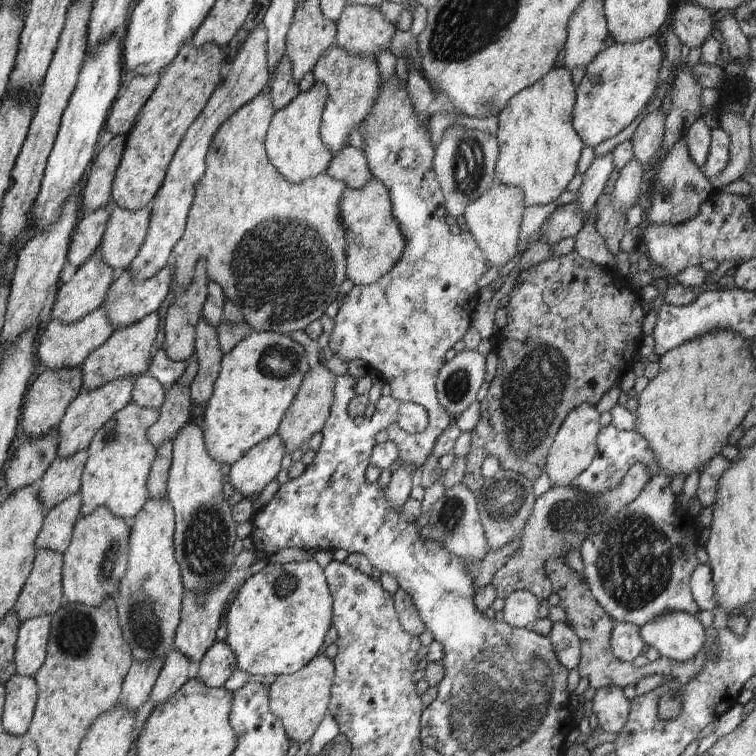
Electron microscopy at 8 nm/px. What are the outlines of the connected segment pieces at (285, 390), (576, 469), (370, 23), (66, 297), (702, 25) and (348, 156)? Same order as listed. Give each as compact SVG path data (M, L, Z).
M253 331L221 358L220 372L204 412L203 435L209 455L220 464L232 466L245 452L272 436L279 429L282 417L291 407L304 375L309 371L306 350L288 335L272 331Z
M591 403L579 404L565 416L546 457L544 472L551 478L552 484L570 486L574 478L590 466L597 455L597 436L602 427L599 420L600 413Z
M348 2L335 23L337 30L336 42L339 47L352 55L368 55L374 58L379 50L389 47L392 35L397 30L396 26L386 20L378 9L360 3Z
M96 252L80 268L76 269L72 280L63 283L57 290L51 318L72 324L102 307L106 293L112 284L112 274L114 274L114 269L105 263L100 252Z
M696 3L677 4L671 19L671 29L681 44L688 48L702 46L715 28L713 13Z
M346 145L329 162L326 174L341 180L347 187L358 189L374 177L368 168L367 158L362 150Z

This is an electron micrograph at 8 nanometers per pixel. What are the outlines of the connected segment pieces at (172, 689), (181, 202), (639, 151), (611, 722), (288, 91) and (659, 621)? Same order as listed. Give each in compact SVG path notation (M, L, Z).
M175 647L170 649L151 690L150 700L154 707L172 696L183 684L186 684L187 680L192 678L188 674L190 672L190 661Z
M261 22L248 34L234 61L231 62L232 67L228 70L226 79L218 84L200 111L200 116L186 129L182 144L178 146L168 165L162 186L150 202L150 224L145 241L128 265L127 270L134 281L139 283L148 280L166 267L172 248L183 235L195 195L196 182L204 176L204 168L206 168L204 158L212 144L212 136L229 116L250 102L257 94L264 92L269 84L270 72L266 49L267 32Z
M662 109L651 110L629 140L633 144L633 153L643 168L653 160L653 155L662 144L664 123L665 115Z
M617 686L598 689L592 700L592 710L599 722L601 732L614 735L617 735L626 724L630 707L631 701L624 695L623 689Z
M284 54L278 66L271 72L269 95L275 110L284 108L299 93L298 83L294 80L292 63Z
M670 611L655 616L639 628L641 639L656 648L662 657L690 660L701 651L706 629L696 616Z

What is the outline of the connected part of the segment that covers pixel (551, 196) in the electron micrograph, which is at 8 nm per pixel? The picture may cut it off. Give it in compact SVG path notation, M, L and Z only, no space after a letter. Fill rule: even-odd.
M552 67L532 86L515 94L499 112L496 138L499 155L495 166L496 181L517 186L523 190L525 206L544 206L554 201L577 173L577 164L584 143L573 127L573 106L575 105L575 87L571 72L565 67Z

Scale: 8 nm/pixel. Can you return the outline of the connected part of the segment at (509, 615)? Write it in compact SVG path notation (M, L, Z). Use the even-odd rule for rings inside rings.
M515 590L505 599L502 609L503 621L513 627L527 627L538 619L538 608L540 600L534 593L525 590Z

